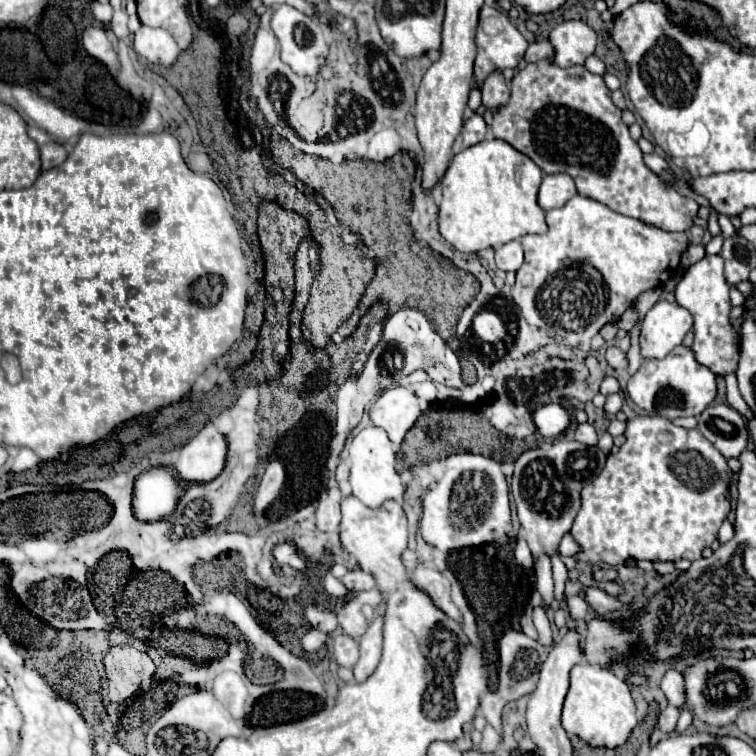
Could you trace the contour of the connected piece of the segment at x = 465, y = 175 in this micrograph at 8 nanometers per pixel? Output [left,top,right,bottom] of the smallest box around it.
[437,139,547,253]

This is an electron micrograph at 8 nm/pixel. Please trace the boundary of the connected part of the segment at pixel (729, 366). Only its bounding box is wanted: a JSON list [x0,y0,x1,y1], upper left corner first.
[675,255,739,375]

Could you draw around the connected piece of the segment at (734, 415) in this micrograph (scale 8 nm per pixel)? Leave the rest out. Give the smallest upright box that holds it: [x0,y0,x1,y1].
[697,403,747,459]

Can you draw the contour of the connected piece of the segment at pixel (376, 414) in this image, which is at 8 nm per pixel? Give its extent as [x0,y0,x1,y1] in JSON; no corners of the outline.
[369,387,421,445]

